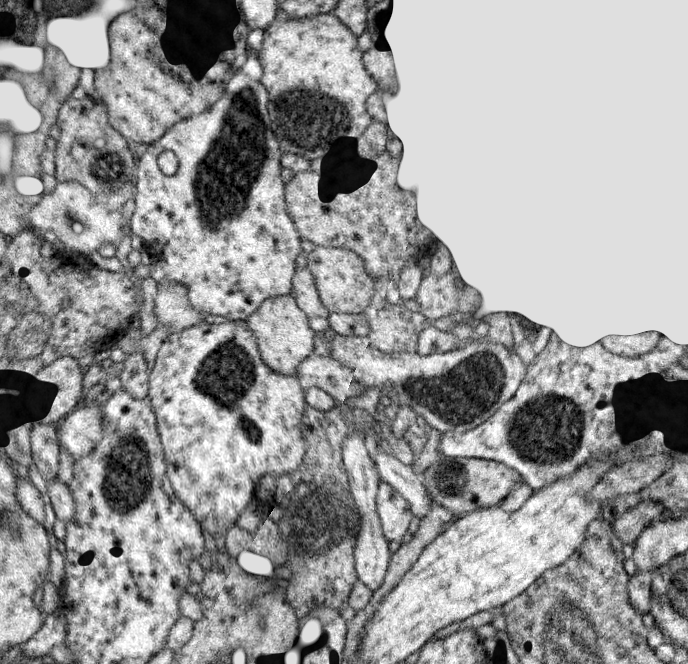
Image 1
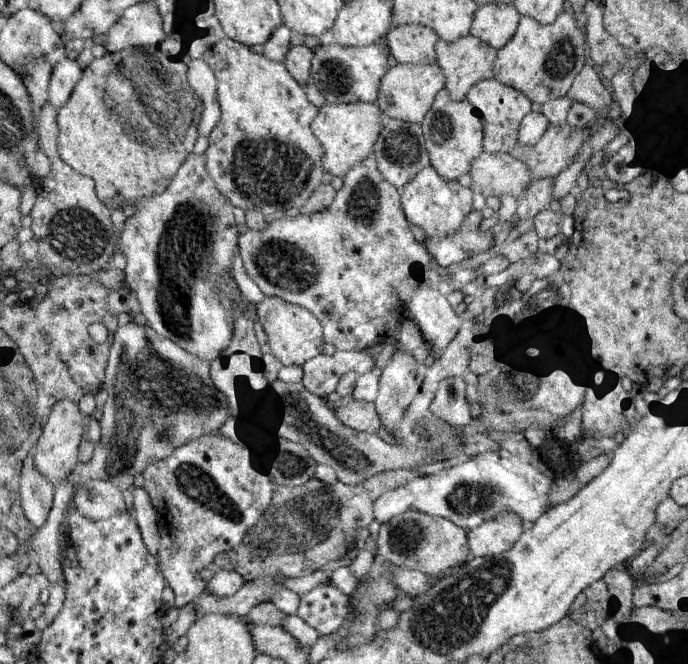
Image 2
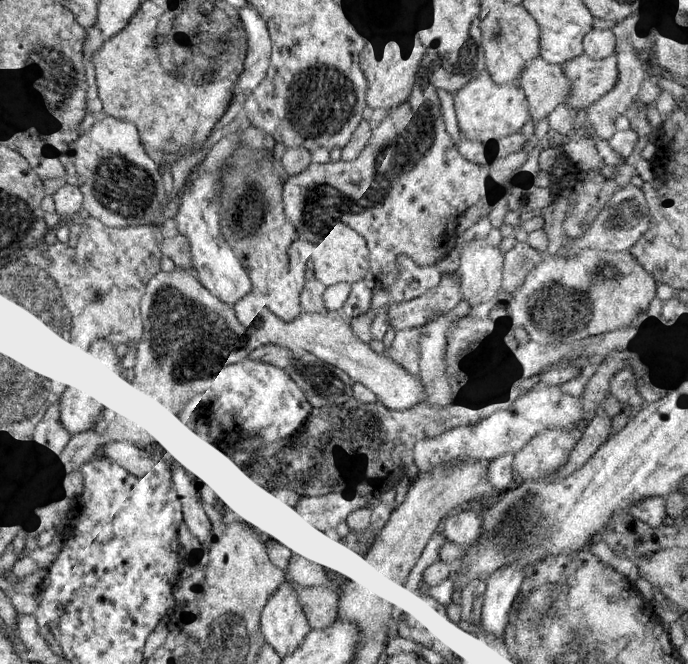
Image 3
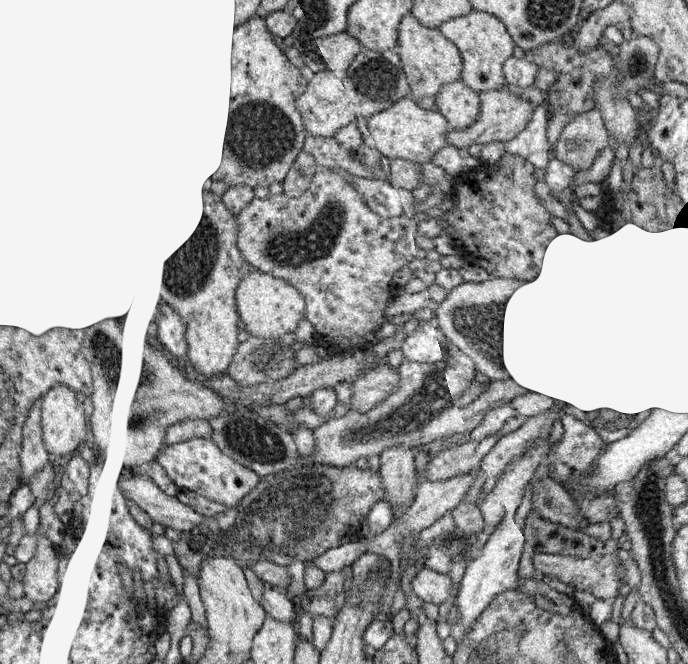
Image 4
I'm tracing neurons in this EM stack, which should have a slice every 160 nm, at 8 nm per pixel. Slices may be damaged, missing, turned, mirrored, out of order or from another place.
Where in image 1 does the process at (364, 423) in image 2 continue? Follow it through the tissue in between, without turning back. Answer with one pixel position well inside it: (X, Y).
(393, 330)

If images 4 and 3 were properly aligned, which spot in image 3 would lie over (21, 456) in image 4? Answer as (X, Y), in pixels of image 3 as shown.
(45, 426)

